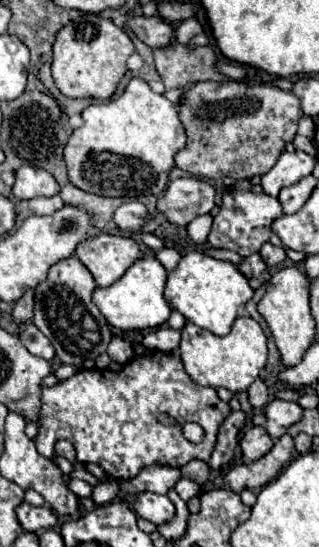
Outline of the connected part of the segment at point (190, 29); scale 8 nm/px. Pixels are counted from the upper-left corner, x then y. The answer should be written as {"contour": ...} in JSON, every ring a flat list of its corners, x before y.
{"contour":[[189,18,189,20,183,20,179,24,179,28,175,30,175,40,179,44,187,44,193,36,197,36,199,32,203,32,203,26,195,20,195,18]]}

